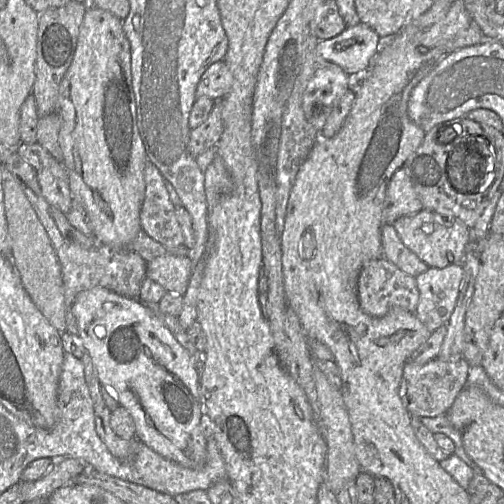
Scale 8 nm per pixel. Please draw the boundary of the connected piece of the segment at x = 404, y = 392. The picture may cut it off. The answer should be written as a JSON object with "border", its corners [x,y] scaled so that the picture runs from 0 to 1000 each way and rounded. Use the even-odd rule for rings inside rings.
{"border":[[[863,710],[829,724],[808,716],[794,762],[792,784],[815,825],[865,827],[885,821],[913,776],[925,766],[931,722],[921,712],[875,716]]]}

